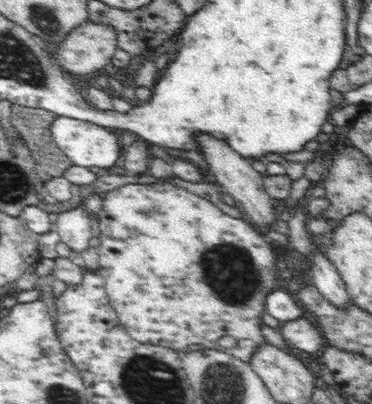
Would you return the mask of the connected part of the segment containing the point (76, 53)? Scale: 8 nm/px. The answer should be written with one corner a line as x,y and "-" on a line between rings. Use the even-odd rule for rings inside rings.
87,23
73,29
64,40
61,40
57,45
57,57
55,62
69,75
85,75
102,69
108,64
111,64
111,58
115,53
117,45
117,32
109,25
104,23

